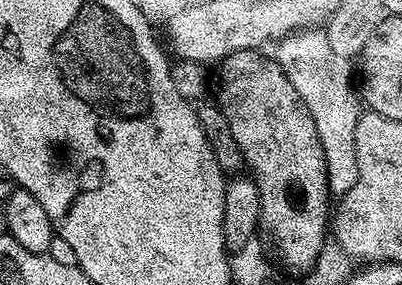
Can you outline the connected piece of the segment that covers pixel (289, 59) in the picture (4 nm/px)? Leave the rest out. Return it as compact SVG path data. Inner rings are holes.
M314 26L312 28L303 28L300 32L291 32L288 36L284 37L276 45L277 53L275 59L281 65L282 70L287 74L287 78L291 82L291 86L295 86L295 90L299 90L299 94L303 98L303 102L307 102L307 110L311 110L311 118L315 118L315 130L319 130L319 138L323 142L323 154L327 162L327 178L329 179L329 191L333 194L343 194L347 190L351 190L351 186L355 186L357 181L357 158L355 156L355 128L358 120L363 116L363 100L359 95L358 89L355 87L355 72L351 67L350 61L342 58L339 54L335 54L334 48L331 47L331 42L327 42L327 34L320 27Z

